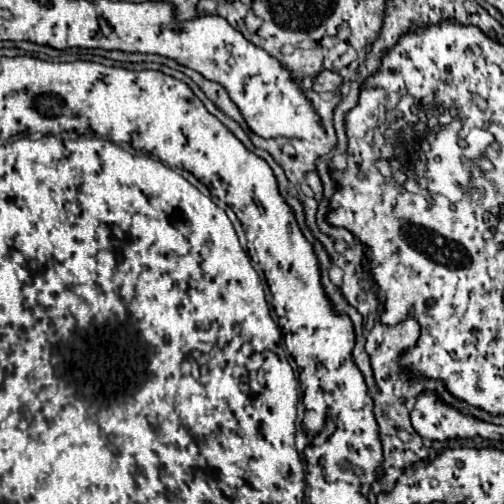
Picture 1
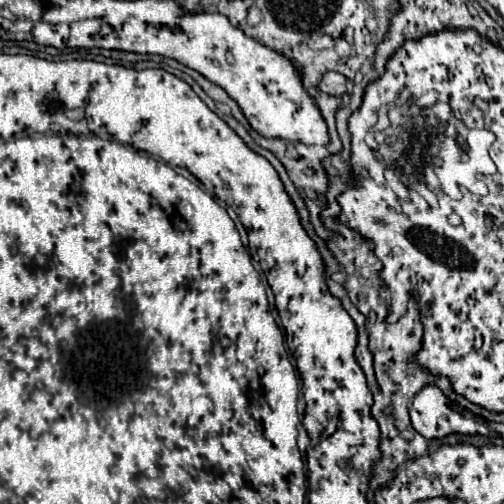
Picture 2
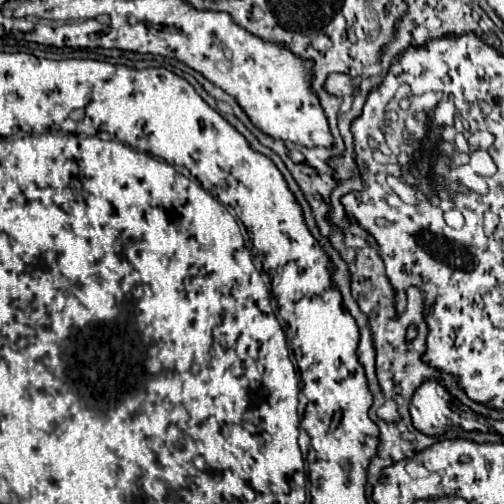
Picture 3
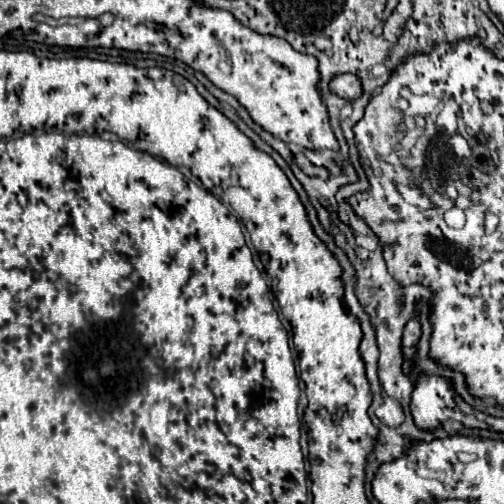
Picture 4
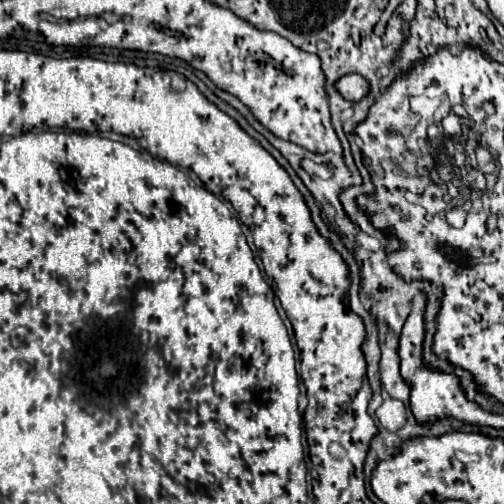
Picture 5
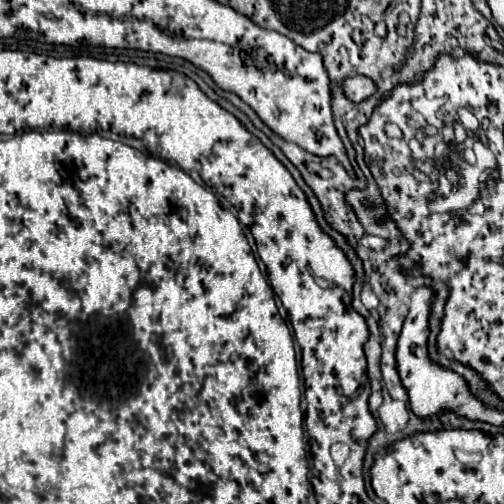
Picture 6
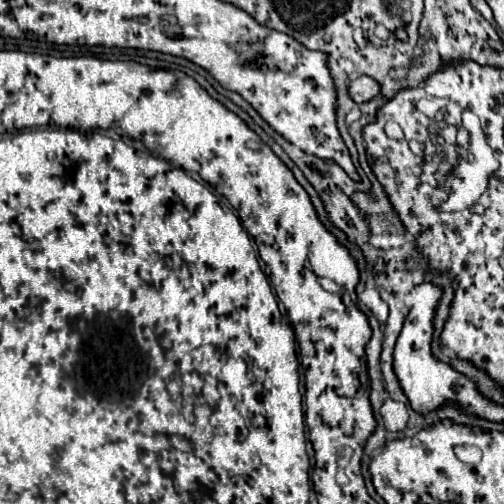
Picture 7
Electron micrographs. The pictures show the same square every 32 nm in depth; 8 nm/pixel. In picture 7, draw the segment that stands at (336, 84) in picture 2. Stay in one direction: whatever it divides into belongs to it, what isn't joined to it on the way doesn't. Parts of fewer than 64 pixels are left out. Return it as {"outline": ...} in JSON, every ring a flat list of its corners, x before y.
{"outline":[[360,76,348,84,348,90,350,90,350,96,360,104,376,98,380,94,380,84,370,76]]}

